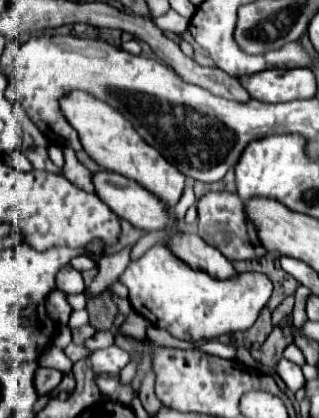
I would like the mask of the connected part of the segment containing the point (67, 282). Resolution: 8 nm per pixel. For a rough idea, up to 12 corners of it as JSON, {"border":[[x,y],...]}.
{"border":[[72,265],[56,275],[56,289],[84,293],[82,275]]}

